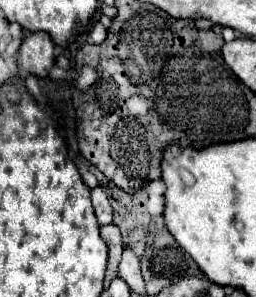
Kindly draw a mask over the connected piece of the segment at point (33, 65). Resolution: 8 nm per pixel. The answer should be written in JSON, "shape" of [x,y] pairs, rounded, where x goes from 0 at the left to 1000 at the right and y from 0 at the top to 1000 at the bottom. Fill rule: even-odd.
{"shape":[[[121,111],[105,131],[90,131],[66,172],[66,226],[82,266],[105,253],[176,266],[207,212],[215,212],[215,152],[184,111]]]}

